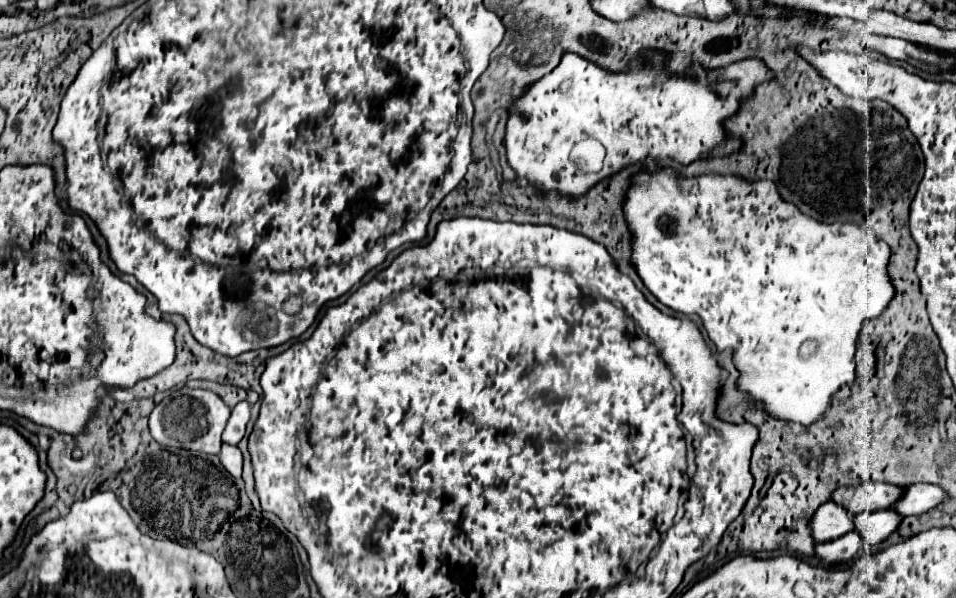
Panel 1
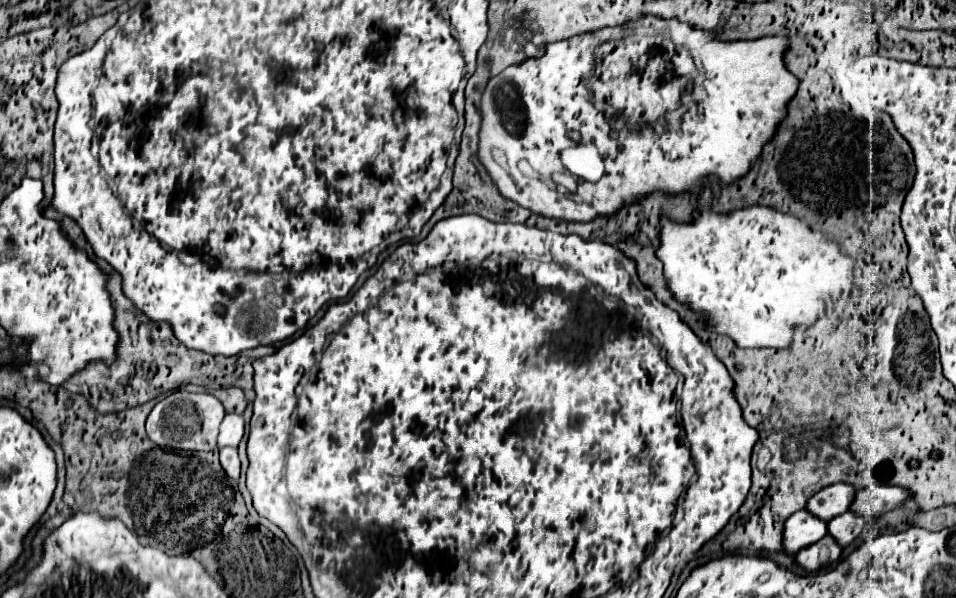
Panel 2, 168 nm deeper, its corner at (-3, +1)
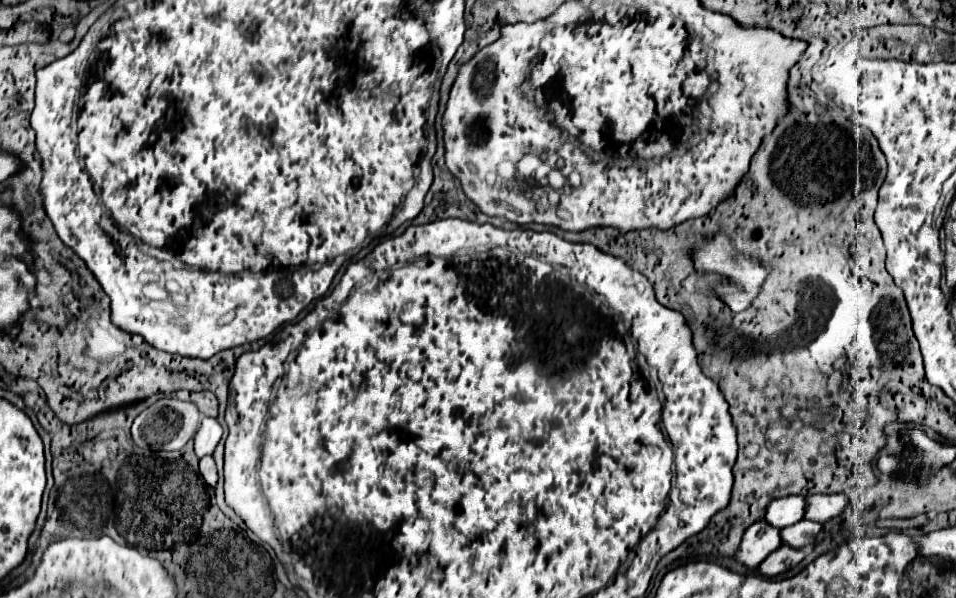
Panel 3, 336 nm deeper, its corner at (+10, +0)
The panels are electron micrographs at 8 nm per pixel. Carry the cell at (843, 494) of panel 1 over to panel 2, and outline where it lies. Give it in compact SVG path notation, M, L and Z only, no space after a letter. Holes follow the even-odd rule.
M846 483L828 485L808 501L806 509L812 511L814 515L820 515L820 519L830 521L830 519L850 511L856 493L858 493L858 489L852 485L846 485Z

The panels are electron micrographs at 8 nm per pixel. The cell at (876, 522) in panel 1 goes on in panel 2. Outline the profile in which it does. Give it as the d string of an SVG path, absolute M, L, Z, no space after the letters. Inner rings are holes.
M848 511L844 515L838 515L834 517L830 523L828 523L828 533L832 537L836 537L836 541L842 545L842 547L848 547L852 541L856 541L862 531L866 527L870 527L874 521L866 519L864 515L856 513L856 511Z

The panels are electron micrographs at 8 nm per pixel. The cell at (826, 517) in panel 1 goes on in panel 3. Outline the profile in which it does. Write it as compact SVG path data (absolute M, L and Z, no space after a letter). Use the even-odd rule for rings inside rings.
M755 522L743 532L735 560L741 562L743 566L755 570L779 546L781 546L779 530L771 528L769 524Z

